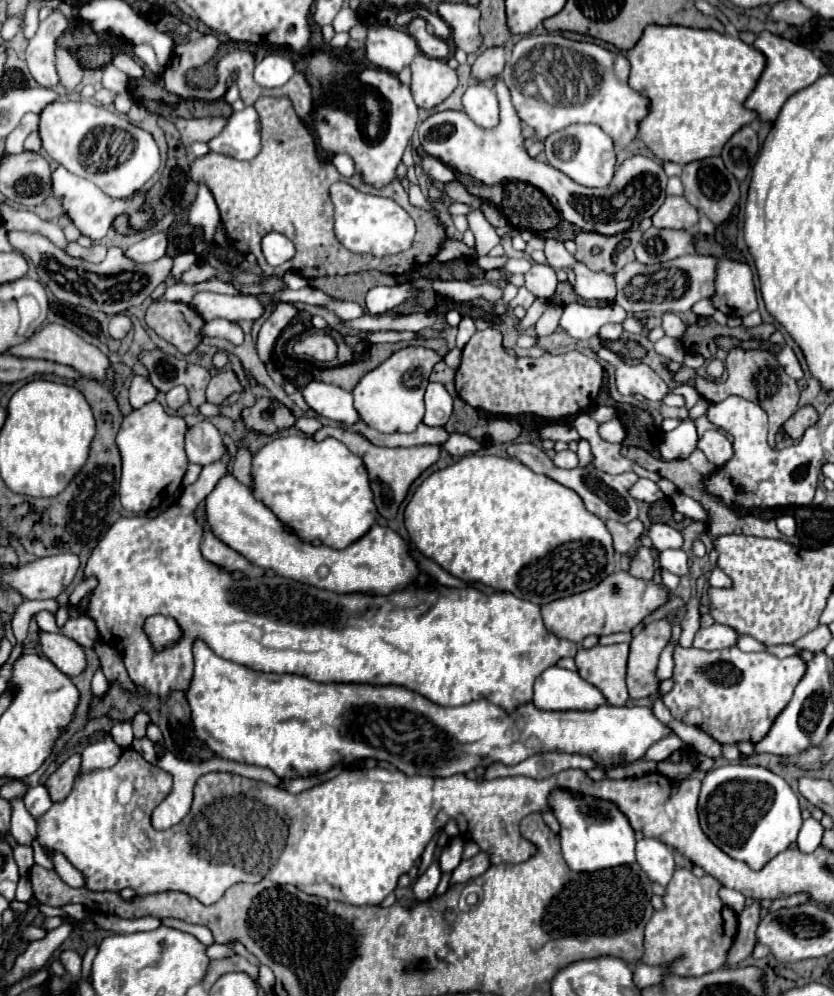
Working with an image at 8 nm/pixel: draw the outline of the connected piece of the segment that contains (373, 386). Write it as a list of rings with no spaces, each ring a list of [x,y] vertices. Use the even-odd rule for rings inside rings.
[[[406,347],[396,351],[374,371],[366,373],[352,391],[354,407],[360,419],[380,433],[412,433],[424,417],[424,389],[428,385],[434,363],[440,359],[442,357],[430,349]]]

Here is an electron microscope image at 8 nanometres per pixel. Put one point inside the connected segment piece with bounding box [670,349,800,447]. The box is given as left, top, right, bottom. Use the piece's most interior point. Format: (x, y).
(755, 375)

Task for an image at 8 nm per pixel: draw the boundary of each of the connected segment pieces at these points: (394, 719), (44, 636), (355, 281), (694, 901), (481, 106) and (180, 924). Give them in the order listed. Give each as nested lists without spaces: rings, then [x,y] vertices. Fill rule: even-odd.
[[[196,641],[194,643],[194,679],[190,683],[190,689],[186,693],[190,709],[192,709],[192,721],[194,721],[194,731],[196,737],[202,739],[212,751],[216,751],[222,759],[232,759],[232,761],[240,761],[240,763],[250,763],[250,765],[260,765],[260,767],[268,767],[272,769],[278,777],[284,779],[284,775],[320,775],[320,771],[330,771],[336,765],[352,765],[360,759],[376,759],[376,761],[388,761],[390,765],[394,765],[396,769],[404,771],[404,775],[432,775],[432,777],[452,777],[456,773],[468,773],[474,771],[476,767],[490,767],[492,763],[504,763],[504,765],[516,765],[524,759],[528,759],[530,755],[540,753],[540,747],[544,747],[544,753],[576,753],[576,755],[584,755],[594,759],[598,765],[602,767],[612,767],[618,763],[634,763],[638,757],[642,757],[642,751],[646,751],[650,745],[654,745],[656,741],[660,741],[664,735],[670,733],[670,727],[666,727],[664,723],[660,723],[656,719],[656,715],[652,713],[652,709],[648,707],[612,707],[612,705],[604,705],[604,707],[596,707],[596,711],[542,711],[536,709],[532,701],[522,703],[520,707],[516,707],[516,711],[506,713],[502,707],[496,707],[494,703],[490,703],[488,699],[478,699],[460,707],[440,707],[428,699],[424,699],[422,695],[408,691],[404,687],[396,687],[396,685],[386,685],[386,687],[376,687],[376,685],[350,685],[350,683],[318,683],[312,681],[304,675],[278,675],[278,673],[260,673],[254,671],[250,667],[238,665],[234,661],[222,659],[218,657],[204,641]],[[532,741],[538,741],[540,747],[534,749]]]
[[[40,633],[42,653],[68,677],[80,675],[86,669],[86,649],[74,639],[60,633]]]
[[[360,271],[360,273],[352,273],[352,275],[310,279],[310,287],[318,287],[324,293],[344,299],[344,301],[356,301],[364,307],[364,293],[368,293],[372,289],[372,281],[380,281],[382,285],[394,285],[394,279],[386,277],[386,273]]]
[[[676,869],[672,881],[666,887],[666,907],[662,911],[654,911],[646,925],[642,963],[662,965],[682,957],[672,967],[672,973],[680,977],[700,977],[720,969],[726,961],[728,949],[734,943],[738,919],[736,913],[720,901],[718,887],[720,883],[710,875],[698,879],[690,869]]]
[[[482,83],[470,85],[462,97],[462,105],[464,105],[464,111],[468,113],[468,117],[476,125],[490,129],[498,123],[496,93],[486,85],[482,85]]]
[[[168,918],[161,920],[162,924],[171,928],[181,930],[183,932],[192,934],[201,943],[208,946],[214,943],[214,938],[211,931],[202,925],[189,924],[178,919]]]

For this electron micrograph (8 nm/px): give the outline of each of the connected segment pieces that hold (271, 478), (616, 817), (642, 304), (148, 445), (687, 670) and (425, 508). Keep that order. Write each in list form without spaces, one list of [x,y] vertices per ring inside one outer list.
[[[280,435],[274,437],[268,445],[264,445],[252,457],[252,475],[256,499],[266,503],[278,519],[296,531],[304,541],[320,539],[328,547],[348,547],[352,539],[360,539],[372,523],[376,523],[376,505],[372,499],[372,489],[368,483],[368,471],[358,455],[354,455],[344,443],[338,439],[314,441],[312,437],[296,437],[296,435]]]
[[[558,789],[550,795],[550,807],[554,807],[554,815],[560,821],[562,855],[572,871],[600,871],[636,861],[634,829],[614,803],[594,797],[574,797]]]
[[[682,255],[666,263],[658,265],[642,265],[638,261],[622,267],[614,279],[618,285],[616,305],[626,309],[628,313],[684,313],[692,309],[692,305],[704,297],[712,297],[716,287],[716,267],[718,259],[712,255]]]
[[[152,401],[124,417],[124,423],[116,435],[116,443],[122,455],[120,501],[126,511],[146,513],[178,493],[188,467],[188,455],[184,451],[186,433],[186,421],[168,413],[158,401]]]
[[[678,645],[674,651],[674,675],[672,675],[676,685],[668,695],[662,695],[662,701],[678,721],[700,727],[720,745],[736,745],[740,741],[758,743],[760,739],[764,739],[764,735],[768,735],[774,719],[792,699],[792,691],[804,677],[804,673],[806,663],[798,655],[778,659],[776,655],[764,651],[744,653],[738,647],[728,647],[722,651],[702,651],[694,647],[684,649]]]
[[[464,455],[460,461],[456,461],[454,465],[448,465],[436,473],[432,473],[430,477],[426,477],[420,487],[416,489],[416,493],[412,495],[410,503],[406,505],[406,511],[404,511],[404,525],[408,529],[408,535],[410,535],[410,541],[412,545],[428,559],[436,561],[442,569],[446,569],[450,575],[454,577],[460,577],[464,581],[470,581],[470,583],[482,583],[482,585],[488,585],[488,587],[494,587],[498,591],[508,591],[520,599],[528,599],[536,605],[546,605],[546,603],[552,603],[556,599],[562,599],[562,597],[568,597],[568,595],[574,595],[574,593],[582,593],[582,591],[588,591],[592,587],[596,587],[604,577],[608,577],[610,573],[616,571],[616,565],[614,565],[614,549],[612,549],[612,537],[604,525],[602,519],[598,519],[596,515],[588,513],[584,509],[584,503],[582,499],[568,487],[552,481],[550,477],[546,475],[538,475],[534,471],[530,471],[526,465],[522,465],[518,459],[512,459],[512,457],[494,457],[494,455]]]

